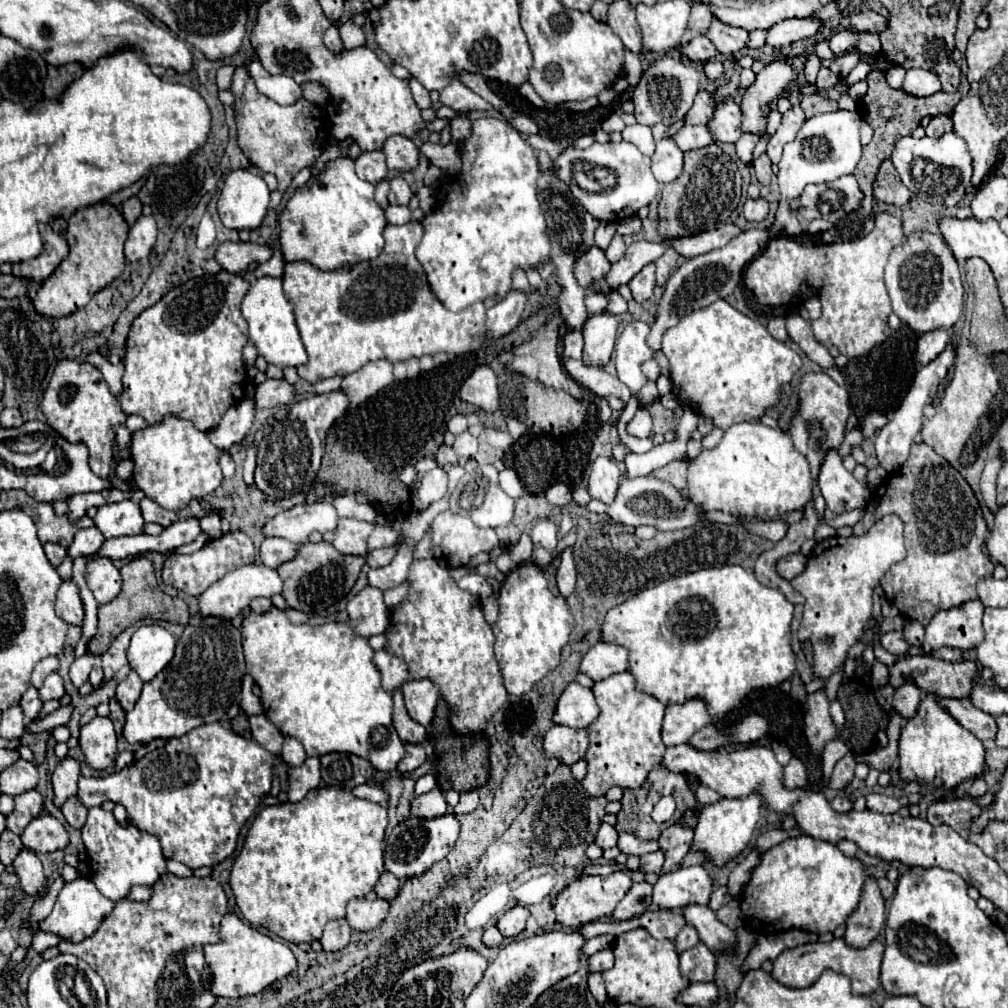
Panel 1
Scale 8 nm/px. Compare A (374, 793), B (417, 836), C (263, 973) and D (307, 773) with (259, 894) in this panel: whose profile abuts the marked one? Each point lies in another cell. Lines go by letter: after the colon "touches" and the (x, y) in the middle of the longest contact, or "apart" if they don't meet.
A: touches (366, 799)
B: touches (383, 854)
C: touches (275, 937)
D: touches (304, 796)

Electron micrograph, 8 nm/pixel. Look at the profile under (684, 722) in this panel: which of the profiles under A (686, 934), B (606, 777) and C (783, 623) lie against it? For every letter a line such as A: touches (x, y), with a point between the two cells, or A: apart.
A: apart
B: touches (662, 727)
C: touches (701, 700)

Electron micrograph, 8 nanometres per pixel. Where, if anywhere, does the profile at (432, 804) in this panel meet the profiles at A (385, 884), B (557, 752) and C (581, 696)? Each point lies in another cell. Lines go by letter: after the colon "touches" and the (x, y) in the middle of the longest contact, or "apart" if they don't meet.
A: apart
B: apart
C: apart

